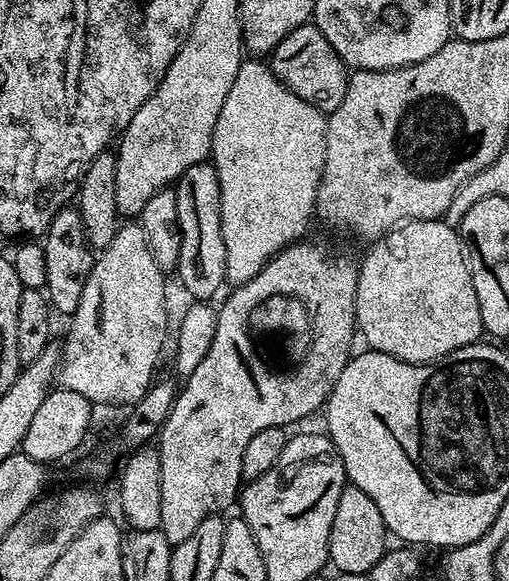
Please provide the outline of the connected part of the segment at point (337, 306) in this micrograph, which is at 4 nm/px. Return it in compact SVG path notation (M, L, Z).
M296 240L282 250L277 256L253 276L243 286L234 287L230 291L231 295L223 302L223 307L219 306L216 320L216 335L213 336L212 347L206 353L201 364L194 369L193 374L185 379L181 389L175 395L175 405L169 412L164 424L159 428L157 435L157 453L161 460L161 524L159 529L163 531L165 540L171 542L172 547L181 544L195 529L201 520L214 518L222 515L222 510L227 510L231 505L236 505L241 494L241 487L245 479L241 472L241 456L245 453L245 448L249 444L256 432L261 432L261 428L273 428L281 426L291 428L294 422L299 422L302 418L307 418L310 414L315 414L324 409L326 400L331 394L333 384L337 376L345 368L349 355L352 353L351 341L357 338L357 327L355 324L355 297L357 296L357 276L359 267L356 259L351 259L347 254L334 254L323 242L307 242L308 240Z

